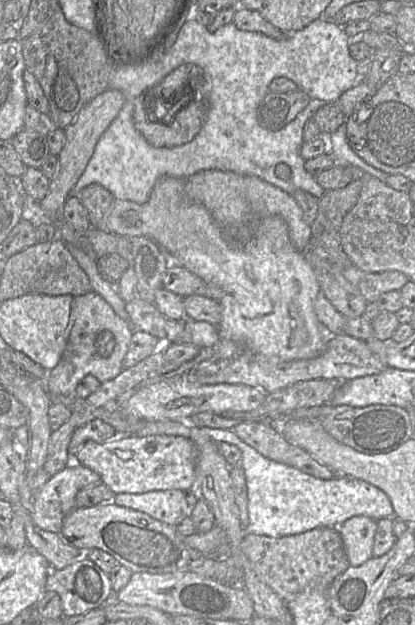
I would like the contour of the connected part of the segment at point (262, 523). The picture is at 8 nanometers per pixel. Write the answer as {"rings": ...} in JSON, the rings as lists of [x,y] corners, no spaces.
{"rings":[[[200,428],[202,434],[214,442],[236,445],[242,452],[240,464],[244,469],[249,523],[246,532],[270,537],[300,534],[317,527],[338,528],[353,516],[366,516],[374,520],[395,517],[389,497],[378,487],[346,475],[324,480],[301,470],[264,457],[243,442],[233,429]]]}

